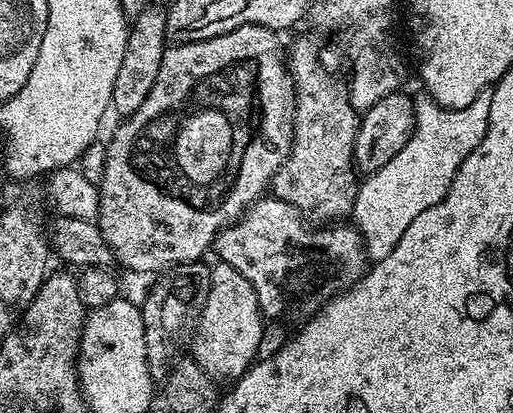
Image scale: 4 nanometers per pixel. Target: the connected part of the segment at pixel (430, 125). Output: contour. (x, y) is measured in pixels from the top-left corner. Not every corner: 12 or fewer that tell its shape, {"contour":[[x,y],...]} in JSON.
{"contour":[[416,96],[409,143],[362,178],[353,224],[372,262],[445,199],[485,139],[469,107]]}

